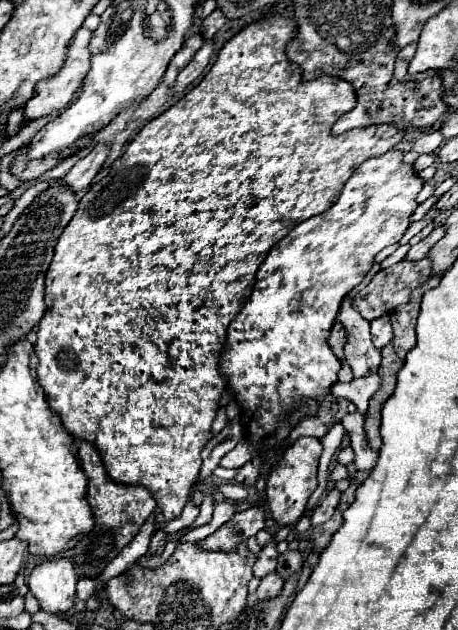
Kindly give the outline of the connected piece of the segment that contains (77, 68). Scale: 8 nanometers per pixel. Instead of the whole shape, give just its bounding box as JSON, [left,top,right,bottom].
[23,27,91,121]

